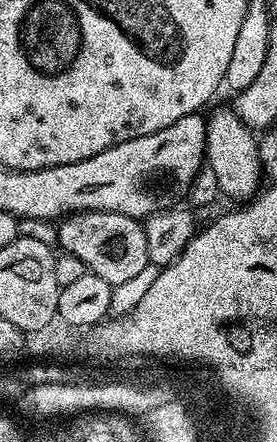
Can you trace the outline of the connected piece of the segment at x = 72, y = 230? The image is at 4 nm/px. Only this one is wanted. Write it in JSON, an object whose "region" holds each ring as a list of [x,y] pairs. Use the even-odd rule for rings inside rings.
{"region":[[[73,212],[58,221],[59,244],[63,252],[85,262],[88,272],[117,285],[126,282],[150,263],[148,239],[142,223],[136,217],[116,212]]]}

